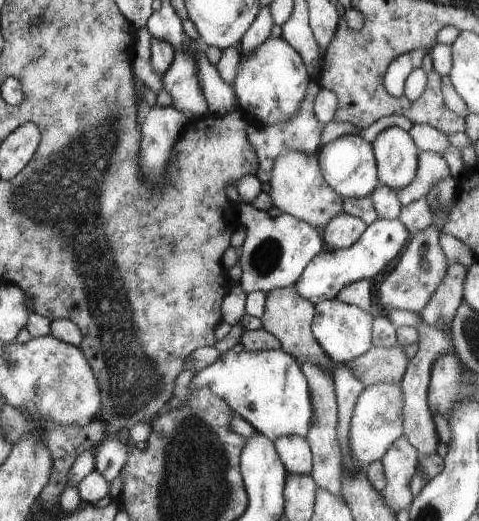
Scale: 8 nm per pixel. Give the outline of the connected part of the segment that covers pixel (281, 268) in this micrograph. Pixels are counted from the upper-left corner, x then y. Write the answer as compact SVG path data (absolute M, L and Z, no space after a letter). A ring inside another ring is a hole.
M242 203L240 223L246 228L246 238L238 249L240 267L242 267L239 284L246 293L269 292L294 285L302 277L308 263L319 255L322 249L326 249L319 229L290 214L273 217L252 204Z

